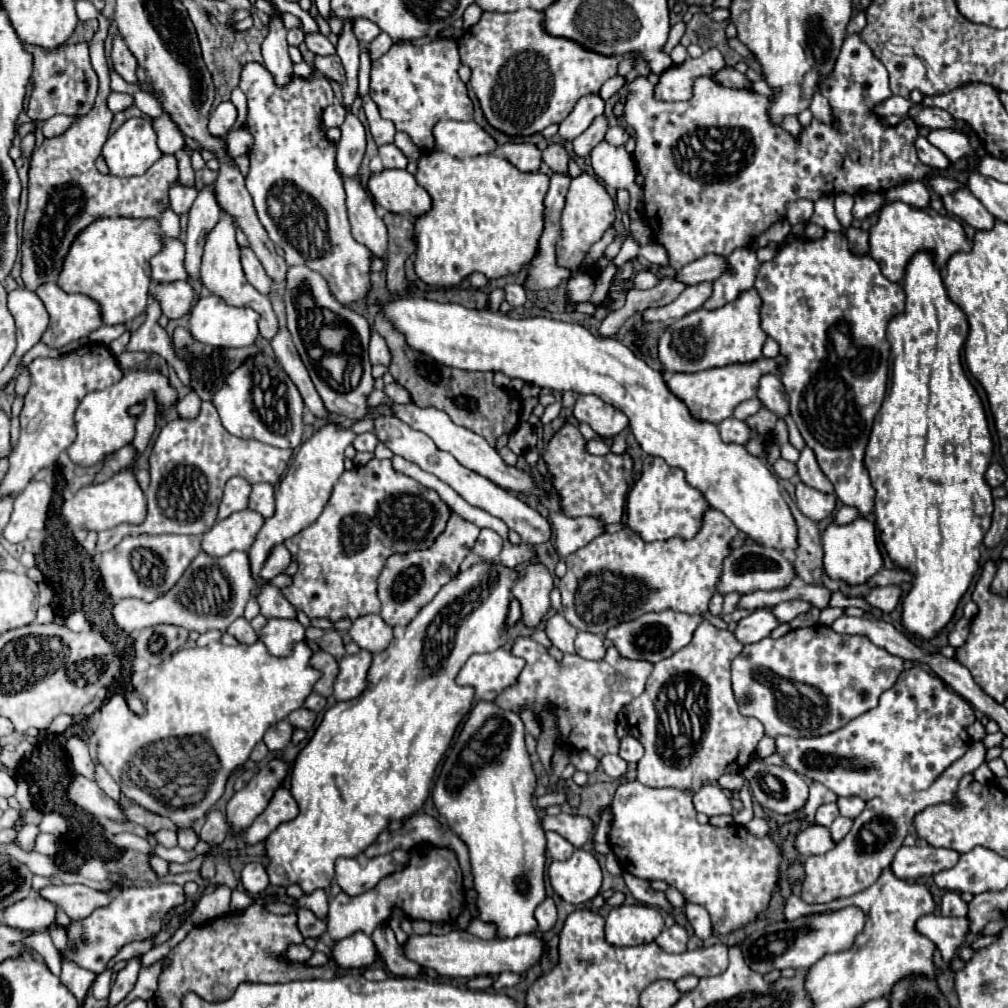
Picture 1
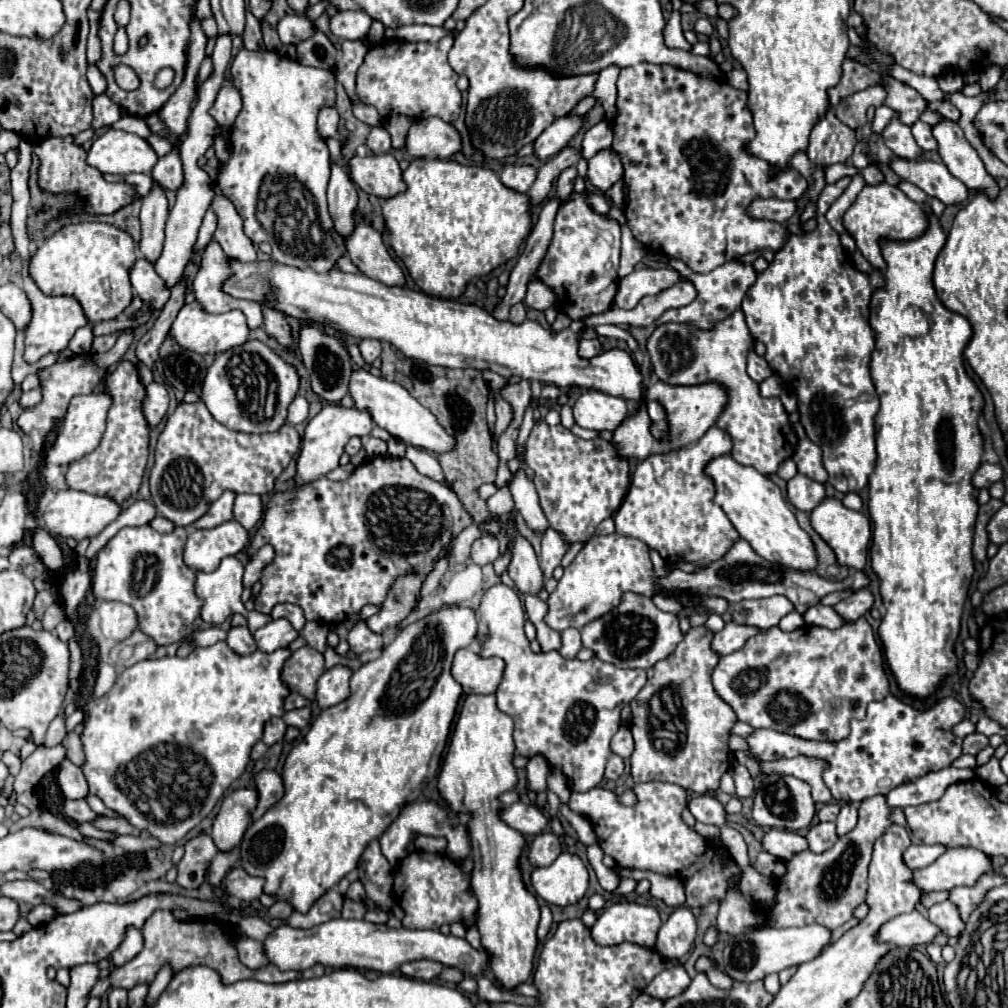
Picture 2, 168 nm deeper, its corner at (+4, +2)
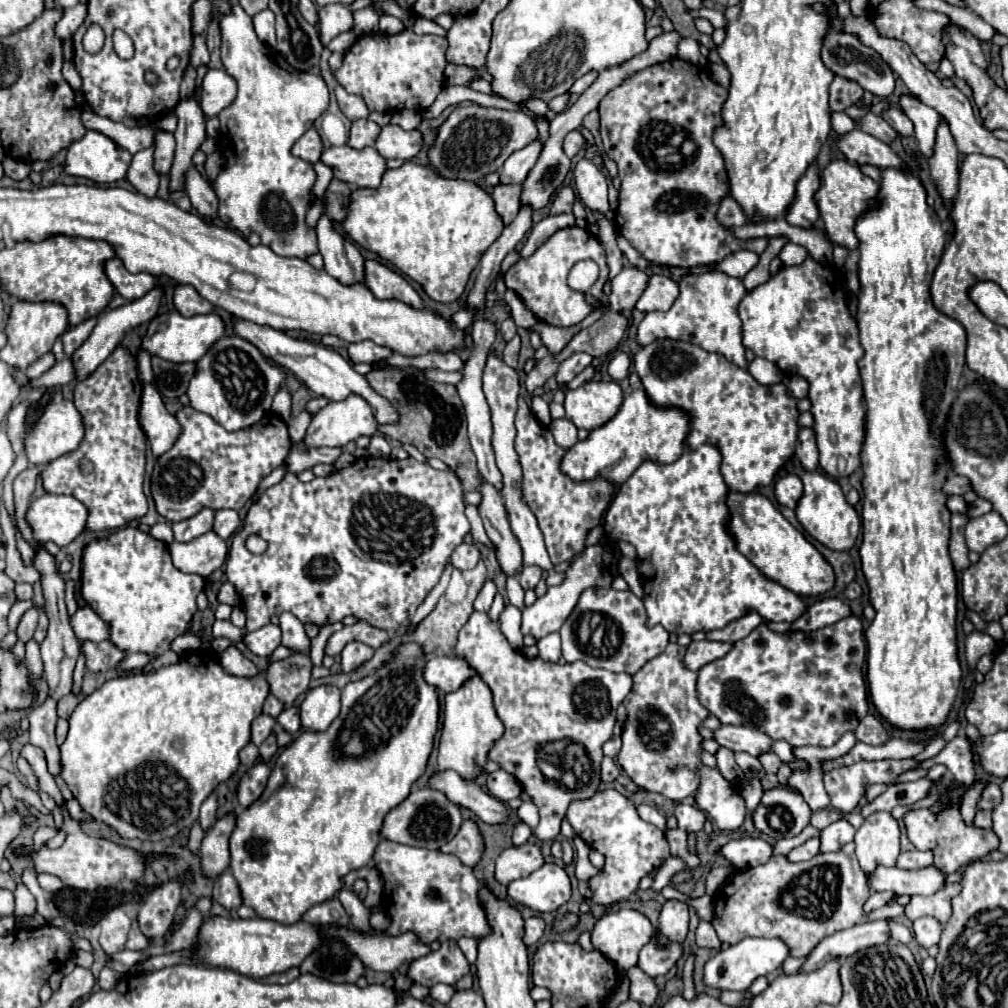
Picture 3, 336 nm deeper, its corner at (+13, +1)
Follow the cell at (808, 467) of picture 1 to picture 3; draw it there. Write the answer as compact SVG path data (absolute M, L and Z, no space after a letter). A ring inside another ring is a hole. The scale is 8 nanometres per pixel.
M801 429L797 439L795 457L801 461L801 467L805 471L817 471L817 447L815 447L815 435L811 429Z

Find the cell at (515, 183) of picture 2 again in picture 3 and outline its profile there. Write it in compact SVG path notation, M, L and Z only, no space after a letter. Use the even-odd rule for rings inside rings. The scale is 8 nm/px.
M495 185L493 187L495 209L503 217L505 225L509 225L519 211L519 205L521 205L519 195L521 195L521 185Z

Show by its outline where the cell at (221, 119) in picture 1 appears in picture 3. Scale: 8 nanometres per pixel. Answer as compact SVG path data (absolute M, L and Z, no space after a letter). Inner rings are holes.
M209 69L203 77L201 109L207 117L215 117L237 97L237 83L223 69Z

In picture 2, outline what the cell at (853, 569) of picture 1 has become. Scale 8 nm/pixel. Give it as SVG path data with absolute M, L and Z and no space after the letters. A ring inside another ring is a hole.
M826 496L812 512L810 512L810 522L812 528L822 536L822 540L836 552L838 562L844 566L852 566L862 570L868 558L868 544L872 538L872 530L870 530L870 520L856 510L846 508L838 498L834 496Z

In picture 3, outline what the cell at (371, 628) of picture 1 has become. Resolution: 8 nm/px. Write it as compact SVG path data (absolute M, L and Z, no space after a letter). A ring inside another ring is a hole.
M351 641L345 645L345 649L341 651L341 665L343 671L353 671L355 667L359 667L361 663L369 661L373 657L373 649L361 641Z

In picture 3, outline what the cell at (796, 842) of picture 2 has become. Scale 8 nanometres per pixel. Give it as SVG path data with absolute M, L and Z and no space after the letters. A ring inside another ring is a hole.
M743 837L743 839L729 841L721 849L721 853L731 861L735 869L751 869L769 861L769 857L773 855L773 845L763 839Z

